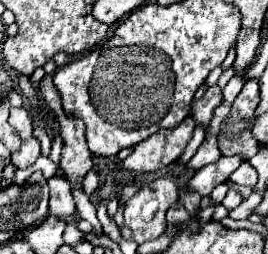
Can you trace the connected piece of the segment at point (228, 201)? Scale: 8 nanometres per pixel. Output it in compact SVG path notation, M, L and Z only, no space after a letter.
M231 188L231 190L227 192L227 196L223 198L221 204L223 204L227 210L233 210L233 208L237 208L241 202L243 202L243 196L237 192L237 188Z

